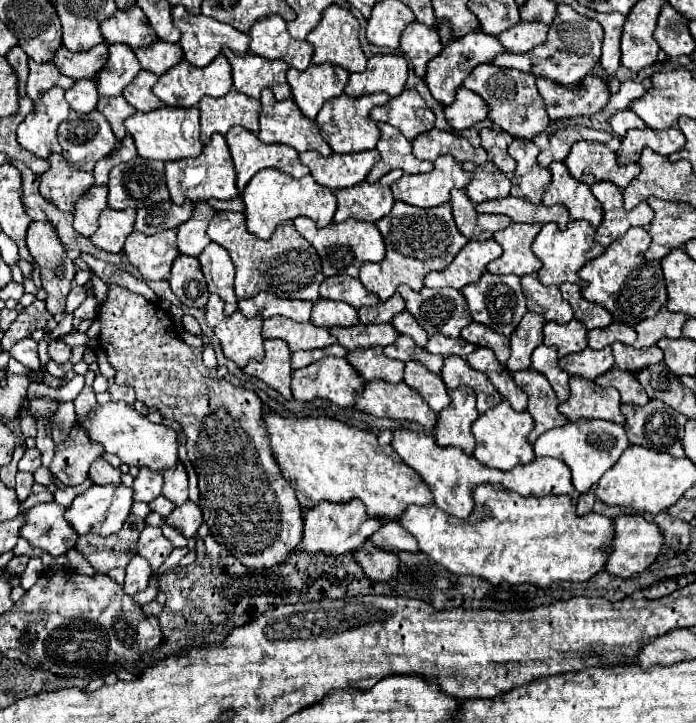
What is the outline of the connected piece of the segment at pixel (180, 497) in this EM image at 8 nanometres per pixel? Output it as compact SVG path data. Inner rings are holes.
M179 463L175 469L163 473L163 495L173 501L175 505L183 505L187 501L187 473L185 467Z

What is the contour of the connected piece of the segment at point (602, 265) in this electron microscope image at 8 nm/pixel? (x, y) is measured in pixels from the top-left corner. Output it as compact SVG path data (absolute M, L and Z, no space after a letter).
M631 227L623 237L613 241L603 255L595 257L583 269L579 269L579 277L587 281L583 289L583 297L603 305L617 323L635 325L641 319L653 317L659 307L667 303L667 289L661 273L659 261L647 261L641 253L647 251L651 237L643 227Z

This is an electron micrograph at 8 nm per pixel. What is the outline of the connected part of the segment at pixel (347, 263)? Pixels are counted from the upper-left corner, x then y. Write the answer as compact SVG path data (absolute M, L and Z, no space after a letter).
M295 217L293 225L317 249L321 263L323 263L323 273L327 277L329 275L357 277L361 263L367 263L367 261L377 263L377 261L383 261L383 257L385 257L385 243L383 243L383 237L381 237L379 229L375 227L375 223L347 219L343 223L329 223L327 227L317 227L315 221L311 221L309 217Z

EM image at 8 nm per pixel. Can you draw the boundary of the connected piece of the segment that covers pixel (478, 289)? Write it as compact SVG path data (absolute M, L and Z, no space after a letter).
M485 271L477 283L471 283L463 289L463 295L465 295L465 301L473 315L473 321L483 323L483 325L491 327L495 333L501 333L505 337L511 337L511 333L519 325L521 317L527 313L525 295L521 291L521 283L519 283L517 275L491 275Z

